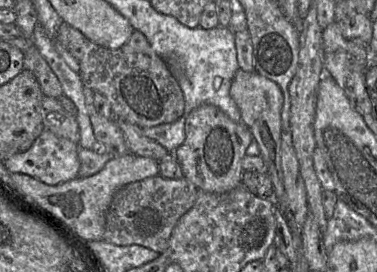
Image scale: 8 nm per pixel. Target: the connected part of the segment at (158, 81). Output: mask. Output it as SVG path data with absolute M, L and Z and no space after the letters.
M62 22L57 29L56 40L78 61L84 87L107 98L114 120L124 120L145 129L175 122L184 114L185 99L178 81L142 32L135 30L123 46L108 49L93 43L79 30Z

